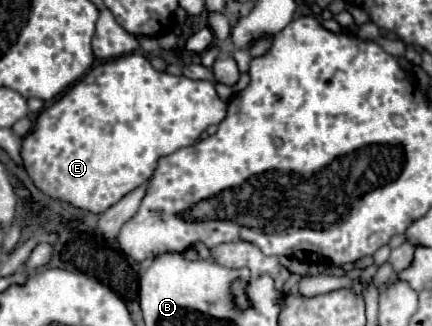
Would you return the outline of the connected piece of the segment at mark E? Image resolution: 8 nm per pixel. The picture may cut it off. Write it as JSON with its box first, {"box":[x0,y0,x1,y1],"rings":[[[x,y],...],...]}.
{"box":[21,53,227,213],"rings":[[[129,53],[95,65],[51,107],[43,109],[33,131],[23,139],[21,157],[35,187],[43,193],[83,211],[103,213],[127,193],[149,181],[161,157],[193,145],[209,125],[219,125],[225,113],[227,103],[219,99],[213,83],[157,71],[147,57]]]}

